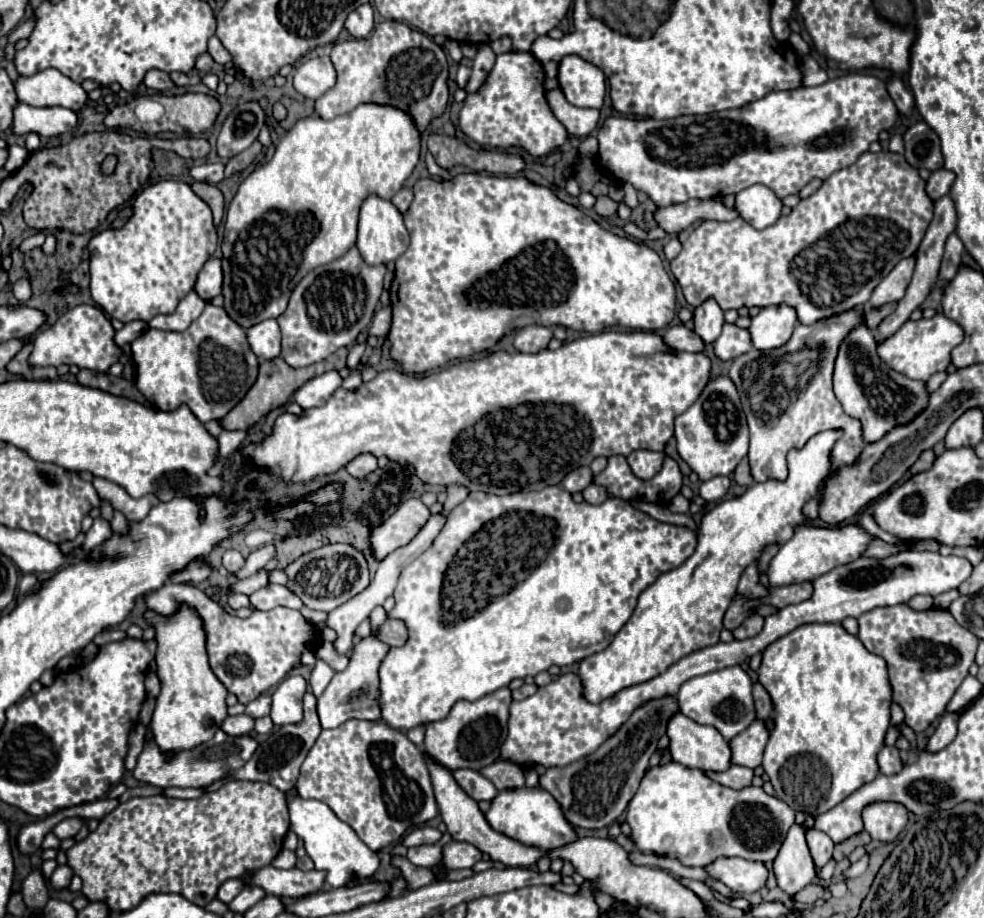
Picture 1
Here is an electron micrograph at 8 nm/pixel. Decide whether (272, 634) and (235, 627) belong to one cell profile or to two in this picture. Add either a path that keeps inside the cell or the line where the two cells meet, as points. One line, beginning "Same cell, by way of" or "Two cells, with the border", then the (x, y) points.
Same cell, by way of (249, 636)

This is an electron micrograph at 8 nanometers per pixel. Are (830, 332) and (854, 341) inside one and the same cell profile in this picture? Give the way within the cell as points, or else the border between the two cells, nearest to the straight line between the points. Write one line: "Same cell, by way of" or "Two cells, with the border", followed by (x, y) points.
Two cells, with the border (860, 421), (855, 417), (850, 417), (844, 411), (842, 404), (836, 399), (833, 392), (833, 370), (840, 343), (854, 327), (864, 322), (873, 332)

